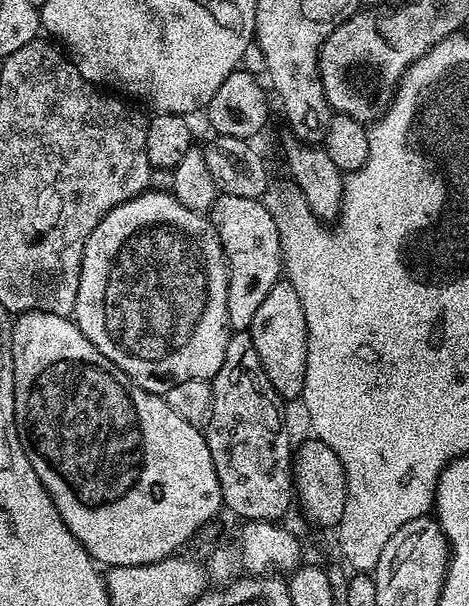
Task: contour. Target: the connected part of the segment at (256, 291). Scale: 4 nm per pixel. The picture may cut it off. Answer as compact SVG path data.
M219 193L209 210L209 220L223 245L231 278L227 292L227 318L232 330L250 330L257 307L280 281L283 267L283 248L277 223L262 200L241 195Z

